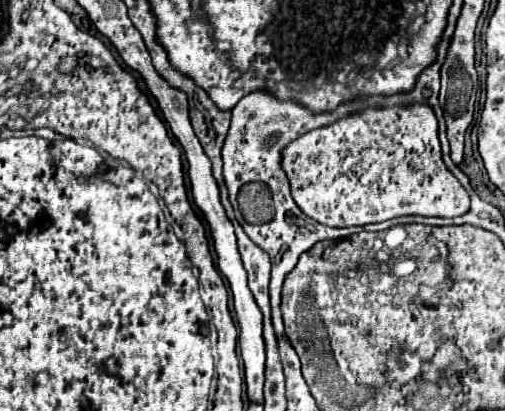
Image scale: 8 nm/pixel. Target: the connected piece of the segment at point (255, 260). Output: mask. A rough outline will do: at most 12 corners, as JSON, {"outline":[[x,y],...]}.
{"outline":[[234,223],[248,285],[270,321],[270,257]]}

